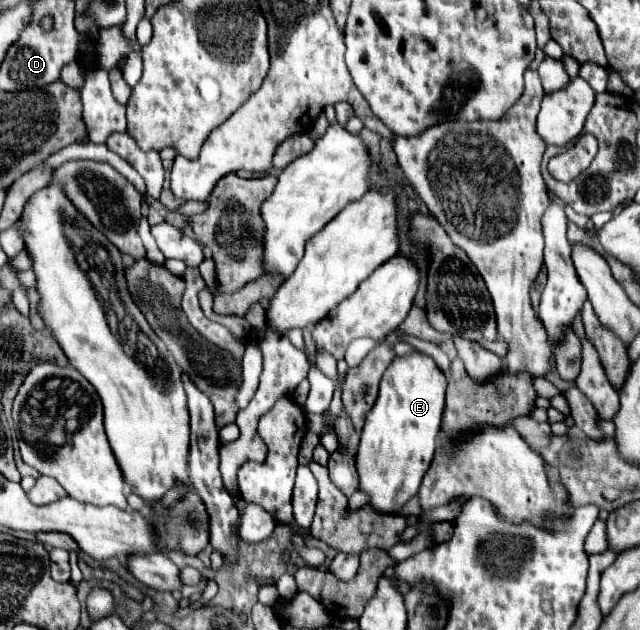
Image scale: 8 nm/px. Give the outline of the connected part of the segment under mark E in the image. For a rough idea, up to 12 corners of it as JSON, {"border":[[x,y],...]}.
{"border":[[428,355],[384,371],[358,491],[394,515],[418,493],[446,377]]}

